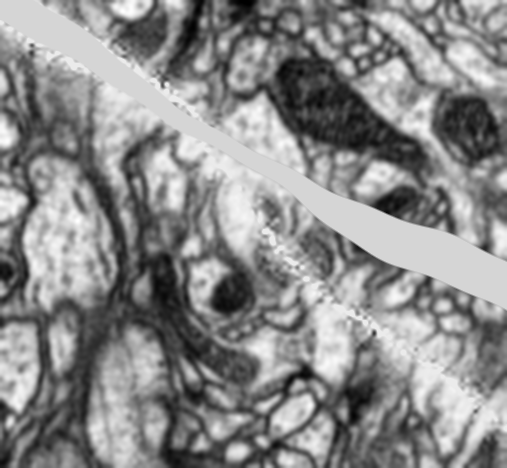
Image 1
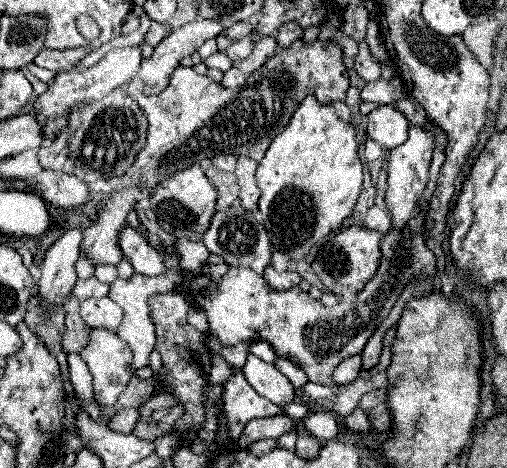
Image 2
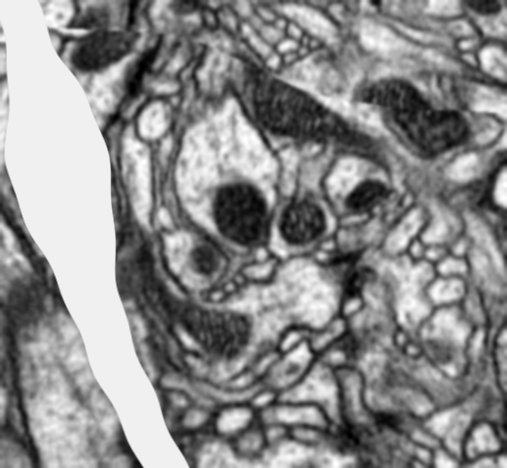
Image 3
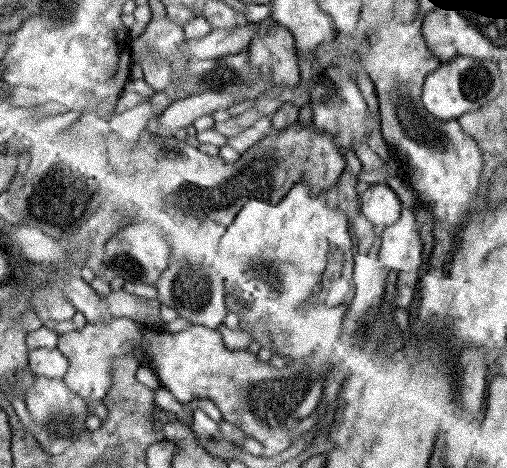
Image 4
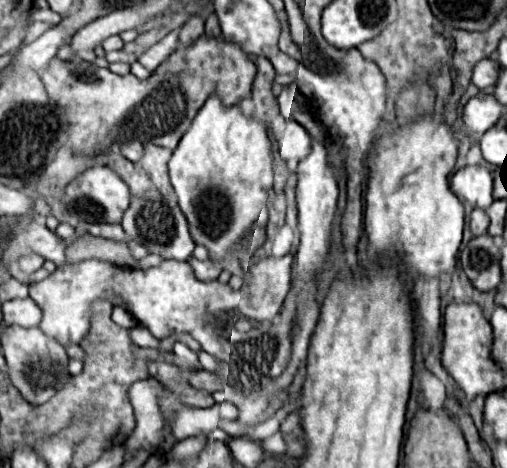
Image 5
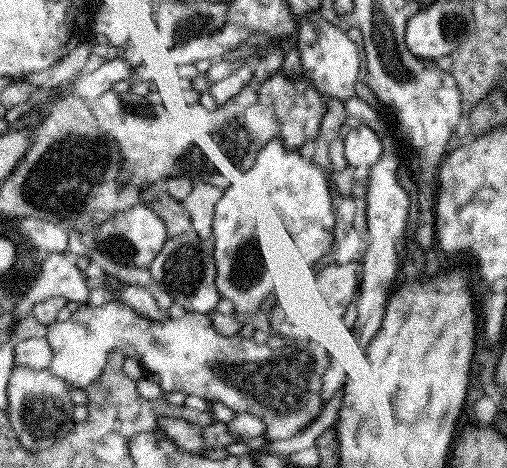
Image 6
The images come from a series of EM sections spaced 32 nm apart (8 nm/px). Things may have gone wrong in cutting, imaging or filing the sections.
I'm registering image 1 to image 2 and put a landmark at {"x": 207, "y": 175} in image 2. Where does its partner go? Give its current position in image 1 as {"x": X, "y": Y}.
{"x": 364, "y": 167}

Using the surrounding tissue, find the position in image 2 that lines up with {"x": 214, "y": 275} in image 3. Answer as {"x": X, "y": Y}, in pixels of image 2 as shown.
{"x": 327, "y": 280}

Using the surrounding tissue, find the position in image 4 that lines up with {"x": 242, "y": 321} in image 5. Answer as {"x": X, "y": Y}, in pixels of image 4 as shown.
{"x": 276, "y": 358}

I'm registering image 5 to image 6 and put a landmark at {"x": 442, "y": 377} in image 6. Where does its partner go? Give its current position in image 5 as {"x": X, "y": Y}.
{"x": 387, "y": 362}

